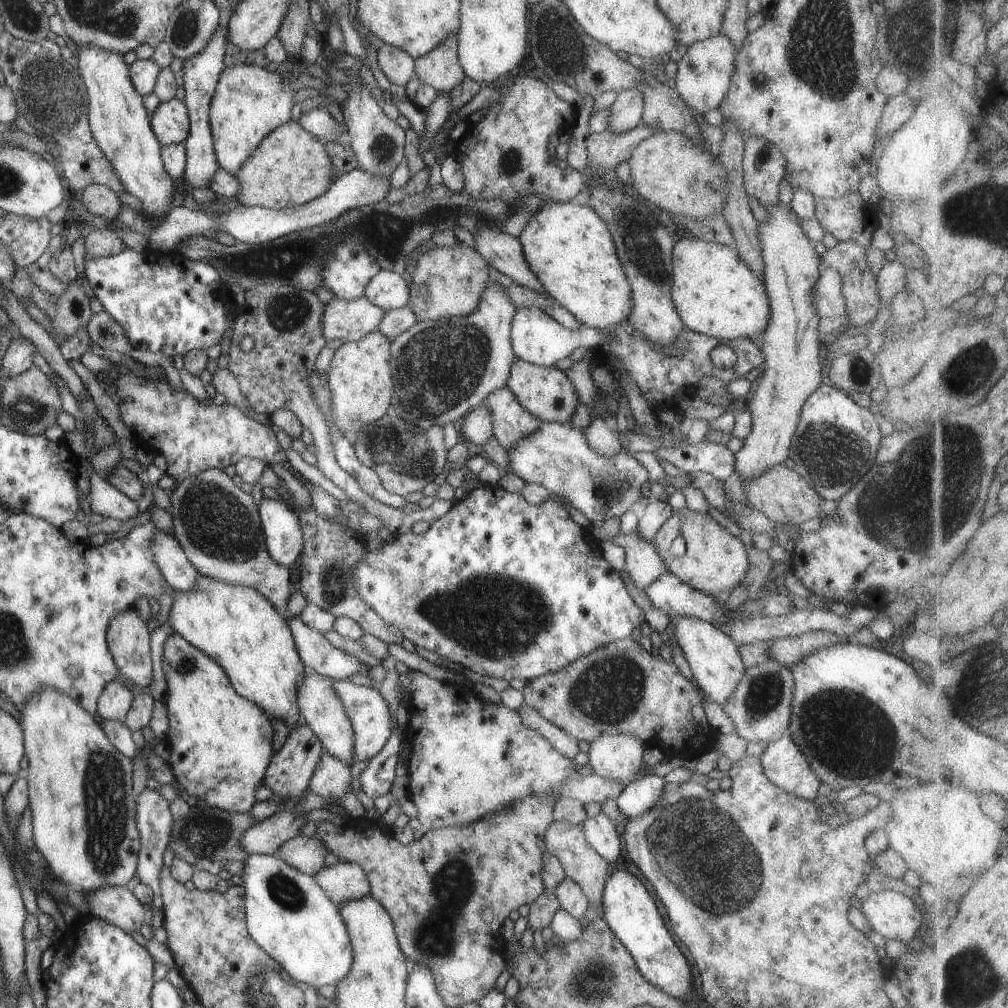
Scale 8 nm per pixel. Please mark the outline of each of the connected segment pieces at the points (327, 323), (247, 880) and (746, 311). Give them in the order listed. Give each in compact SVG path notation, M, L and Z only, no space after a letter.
M366 297L356 298L356 300L345 301L344 299L332 299L324 306L322 314L322 336L327 341L340 340L357 341L364 338L366 334L376 331L378 324L382 322L386 314L385 310L374 306Z
M250 854L244 860L242 874L236 880L244 886L245 911L250 936L284 968L294 980L322 988L344 980L352 968L352 943L339 908L318 884L315 876L302 874L277 854Z
M691 235L680 236L672 248L672 300L687 330L728 342L733 339L755 340L769 324L769 299L763 280L740 257L734 246L710 243Z

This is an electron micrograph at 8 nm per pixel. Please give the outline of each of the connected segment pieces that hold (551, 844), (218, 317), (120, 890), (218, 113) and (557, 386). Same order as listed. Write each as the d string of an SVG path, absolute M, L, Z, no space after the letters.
M553 820L547 828L545 836L546 851L554 854L562 863L568 878L572 878L580 888L584 890L590 906L602 907L602 894L604 884L609 878L607 860L604 860L600 854L589 845L586 840L583 824L571 824L570 822L558 822Z
M126 247L118 254L100 258L85 258L86 278L94 289L94 296L111 314L122 328L134 349L148 352L162 352L170 358L184 356L194 349L208 350L214 344L220 344L226 336L232 339L237 310L230 298L230 288L224 284L222 274L206 262L185 260L178 252L156 252L145 250L136 252Z
M104 886L96 892L88 892L84 898L90 906L90 915L101 918L111 925L116 925L128 934L140 930L142 924L149 922L149 908L146 908L132 894L129 886Z
M238 64L224 67L214 96L209 108L210 128L214 142L214 154L216 154L219 168L236 175L236 170L254 154L260 142L278 126L282 126L291 120L291 110L294 106L293 97L300 85L294 78L279 67L260 67L256 64Z
M522 359L513 360L506 384L521 406L541 422L570 422L572 414L581 403L566 371L555 366L538 366Z

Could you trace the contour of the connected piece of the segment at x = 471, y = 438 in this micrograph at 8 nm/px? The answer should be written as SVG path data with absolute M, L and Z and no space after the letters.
M483 404L472 409L458 426L461 440L484 445L493 434L492 410Z

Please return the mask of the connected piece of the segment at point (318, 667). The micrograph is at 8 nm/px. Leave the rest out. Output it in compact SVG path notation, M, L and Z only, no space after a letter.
M298 614L294 618L286 619L292 629L296 650L300 653L304 666L332 680L348 679L354 674L365 674L369 670L368 664L360 662L360 658L338 650L328 642L324 634L304 624Z

